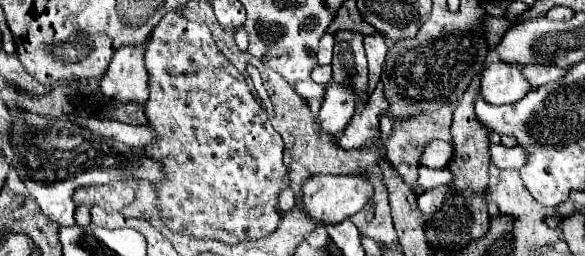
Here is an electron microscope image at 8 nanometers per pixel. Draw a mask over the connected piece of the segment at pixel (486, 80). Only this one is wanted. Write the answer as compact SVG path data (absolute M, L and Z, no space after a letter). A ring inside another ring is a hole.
M503 62L487 64L481 72L479 96L487 104L511 104L521 100L529 92L529 84L521 74L519 66Z

